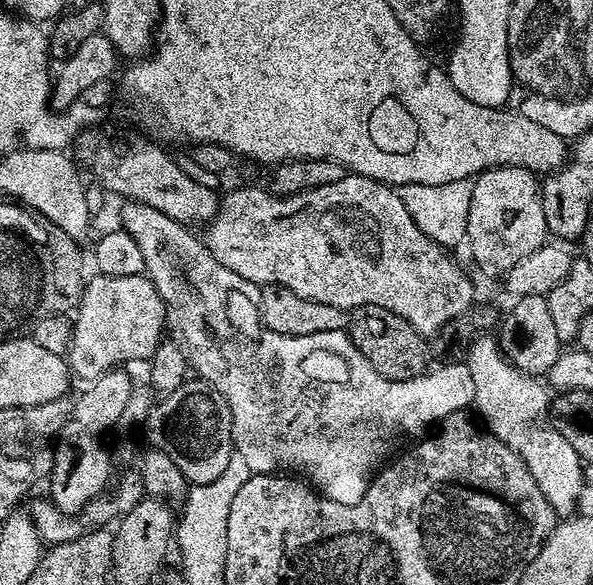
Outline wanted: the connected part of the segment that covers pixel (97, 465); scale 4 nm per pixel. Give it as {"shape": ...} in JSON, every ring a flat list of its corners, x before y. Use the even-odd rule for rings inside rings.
{"shape":[[113,370,102,374,97,380,91,381,91,383,85,387,88,389,86,389,80,397,75,397,72,406,72,416,54,441,52,450,52,474,50,477,52,493,50,493,50,499,60,511,69,514,83,513,84,507,109,487,108,475,112,472,112,466,114,467,114,457,109,446,107,448,107,446,104,445,104,435,106,435,112,427,117,427,117,425,120,424,126,402,134,395,131,378,128,377,126,373,120,371,124,370]]}

